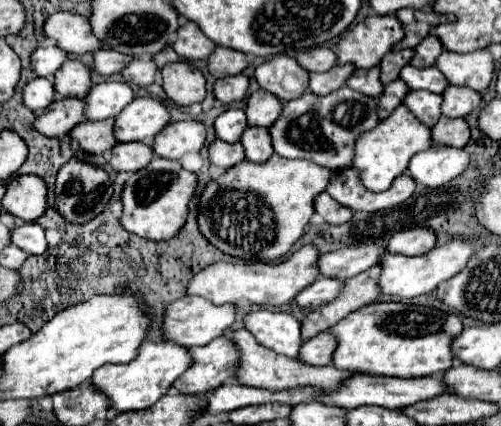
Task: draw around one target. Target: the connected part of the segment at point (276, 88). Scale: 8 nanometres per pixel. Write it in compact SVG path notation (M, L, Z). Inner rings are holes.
M275 55L261 63L255 71L255 79L261 89L277 95L283 103L297 99L309 89L309 73L289 55Z

